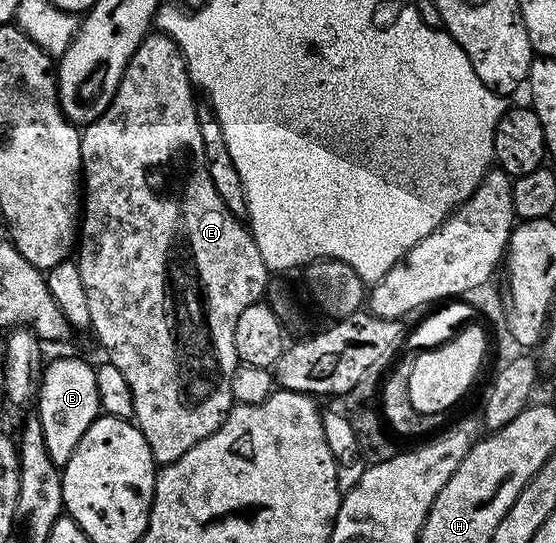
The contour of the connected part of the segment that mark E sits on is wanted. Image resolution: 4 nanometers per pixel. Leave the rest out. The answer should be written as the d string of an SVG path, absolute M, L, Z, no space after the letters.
M152 31L133 51L109 107L105 107L105 111L97 120L82 126L79 134L83 172L81 224L77 230L77 264L89 303L89 329L90 332L95 332L100 347L107 352L106 360L113 367L117 367L121 375L125 375L125 383L129 383L133 395L134 424L138 425L145 435L149 451L159 467L181 459L181 455L185 455L189 447L213 435L213 431L217 431L219 424L226 419L233 404L231 376L236 365L240 364L235 350L237 315L241 315L245 307L256 304L262 298L259 296L266 291L269 276L267 264L265 259L261 259L261 251L257 251L257 243L250 228L240 218L234 217L229 207L225 207L225 203L221 203L221 195L217 195L217 187L213 187L213 179L209 179L209 167L205 163L205 143L201 143L201 127L197 123L195 97L197 98L197 93L191 84L183 50L166 32Z

